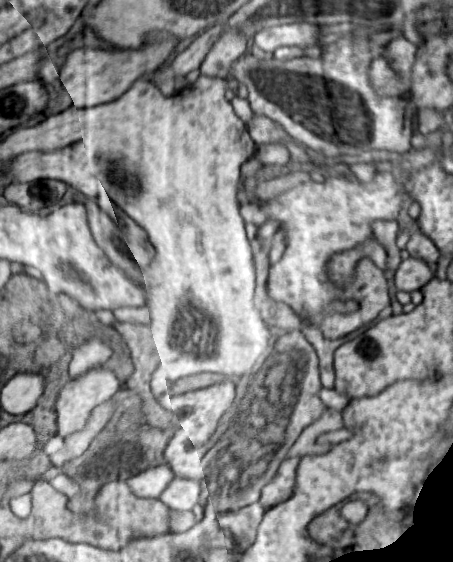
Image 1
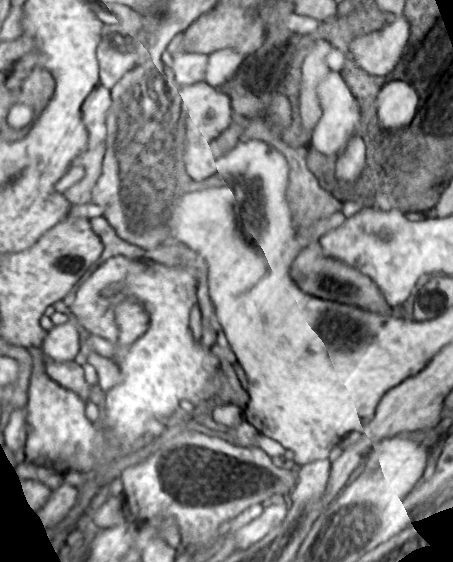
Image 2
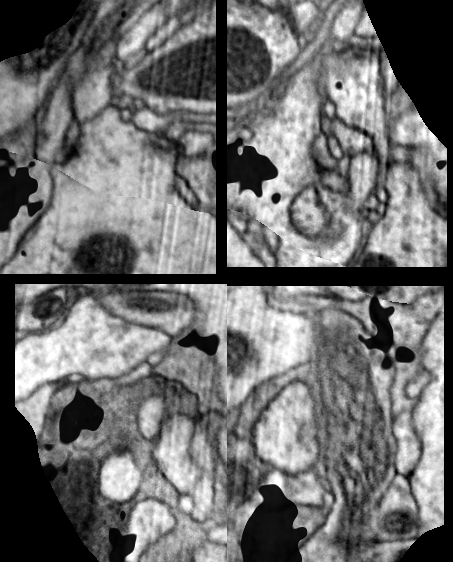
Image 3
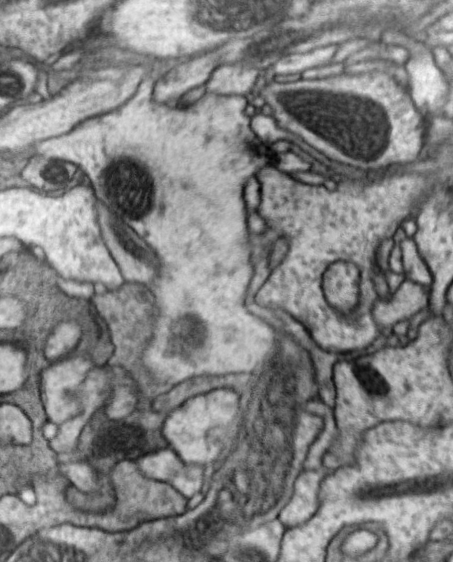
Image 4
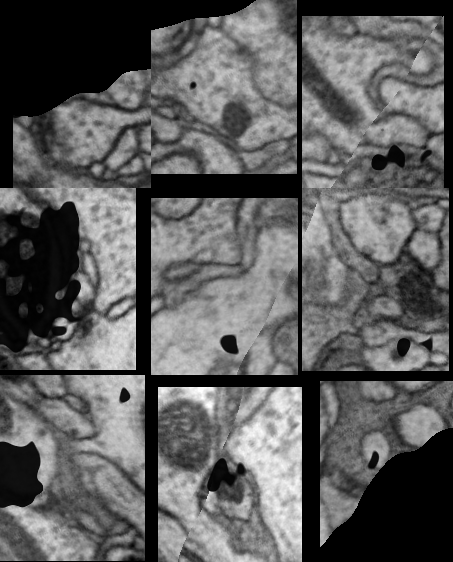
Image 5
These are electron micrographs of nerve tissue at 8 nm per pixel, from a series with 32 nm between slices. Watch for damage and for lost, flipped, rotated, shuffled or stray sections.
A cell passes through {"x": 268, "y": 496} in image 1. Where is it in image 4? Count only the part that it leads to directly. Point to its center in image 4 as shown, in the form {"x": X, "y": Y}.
{"x": 304, "y": 505}

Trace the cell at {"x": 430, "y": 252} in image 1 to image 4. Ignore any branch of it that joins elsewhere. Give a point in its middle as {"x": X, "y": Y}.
{"x": 415, "y": 270}

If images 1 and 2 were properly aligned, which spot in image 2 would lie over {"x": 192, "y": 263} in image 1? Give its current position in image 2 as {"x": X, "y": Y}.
{"x": 268, "y": 299}

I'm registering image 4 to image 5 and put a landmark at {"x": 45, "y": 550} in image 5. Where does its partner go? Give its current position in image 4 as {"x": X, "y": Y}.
{"x": 52, "y": 11}

